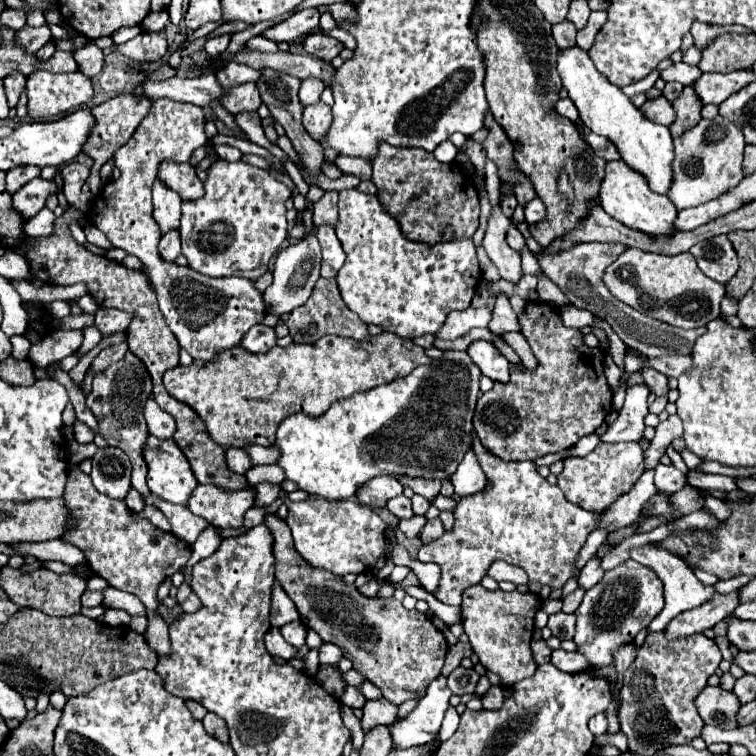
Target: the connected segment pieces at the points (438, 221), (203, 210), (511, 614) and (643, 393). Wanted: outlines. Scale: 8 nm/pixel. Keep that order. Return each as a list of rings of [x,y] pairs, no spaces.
[[[378,144],[378,156],[372,160],[372,182],[378,188],[382,206],[400,222],[404,236],[410,240],[436,244],[440,240],[472,238],[478,228],[480,202],[474,180],[456,164],[442,164],[434,158],[434,154],[422,148],[394,148],[390,144]]]
[[[216,160],[208,168],[208,178],[204,180],[204,196],[198,200],[182,202],[180,240],[182,240],[182,254],[188,258],[188,266],[208,276],[242,276],[248,280],[258,280],[268,270],[270,258],[286,240],[288,220],[284,202],[288,198],[290,188],[274,180],[270,172],[250,166],[244,160],[238,162]]]
[[[480,584],[468,588],[462,596],[462,620],[472,650],[486,670],[500,674],[504,686],[514,686],[516,682],[530,678],[538,668],[532,658],[530,640],[534,634],[534,614],[540,606],[540,598],[532,592],[490,592]]]
[[[638,384],[628,388],[626,400],[618,418],[606,428],[600,436],[602,442],[638,442],[644,434],[644,418],[648,416],[648,398],[650,390],[646,384]]]

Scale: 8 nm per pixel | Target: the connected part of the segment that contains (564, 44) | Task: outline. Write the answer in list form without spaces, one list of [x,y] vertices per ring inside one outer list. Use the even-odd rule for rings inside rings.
[[[568,20],[554,24],[554,26],[552,26],[552,36],[554,36],[556,46],[558,46],[560,50],[572,48],[572,46],[576,44],[576,28],[574,28],[574,24],[570,24]]]

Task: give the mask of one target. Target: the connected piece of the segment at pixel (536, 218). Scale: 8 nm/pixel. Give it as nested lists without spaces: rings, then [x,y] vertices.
[[[532,198],[526,206],[524,206],[524,216],[526,216],[526,222],[528,224],[534,224],[534,222],[540,222],[546,214],[546,208],[542,204],[540,198]]]

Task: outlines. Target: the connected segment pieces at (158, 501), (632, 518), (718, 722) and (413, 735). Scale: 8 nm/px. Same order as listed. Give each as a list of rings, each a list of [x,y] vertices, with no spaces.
[[[146,494],[146,496],[142,496],[142,500],[144,500],[144,504],[158,508],[158,510],[168,518],[168,522],[172,524],[174,536],[178,536],[178,538],[184,540],[186,544],[196,542],[198,534],[210,526],[208,520],[202,520],[200,516],[192,514],[192,512],[190,512],[186,506],[182,506],[182,504],[166,502],[166,500],[162,500],[162,498],[154,496],[154,494]]]
[[[648,470],[638,478],[636,486],[630,492],[624,492],[622,496],[618,496],[618,500],[614,500],[614,504],[610,504],[610,508],[602,510],[602,524],[598,528],[604,528],[608,530],[608,534],[612,534],[620,528],[636,524],[640,518],[642,504],[654,494],[654,470]]]
[[[706,686],[696,698],[696,706],[706,724],[718,726],[722,730],[738,728],[736,714],[742,704],[734,692],[726,692],[720,686]]]
[[[438,676],[428,686],[428,692],[418,702],[418,706],[404,720],[392,724],[394,748],[404,750],[412,746],[432,744],[436,740],[444,714],[450,708],[450,696],[452,692],[446,686],[446,678]]]

